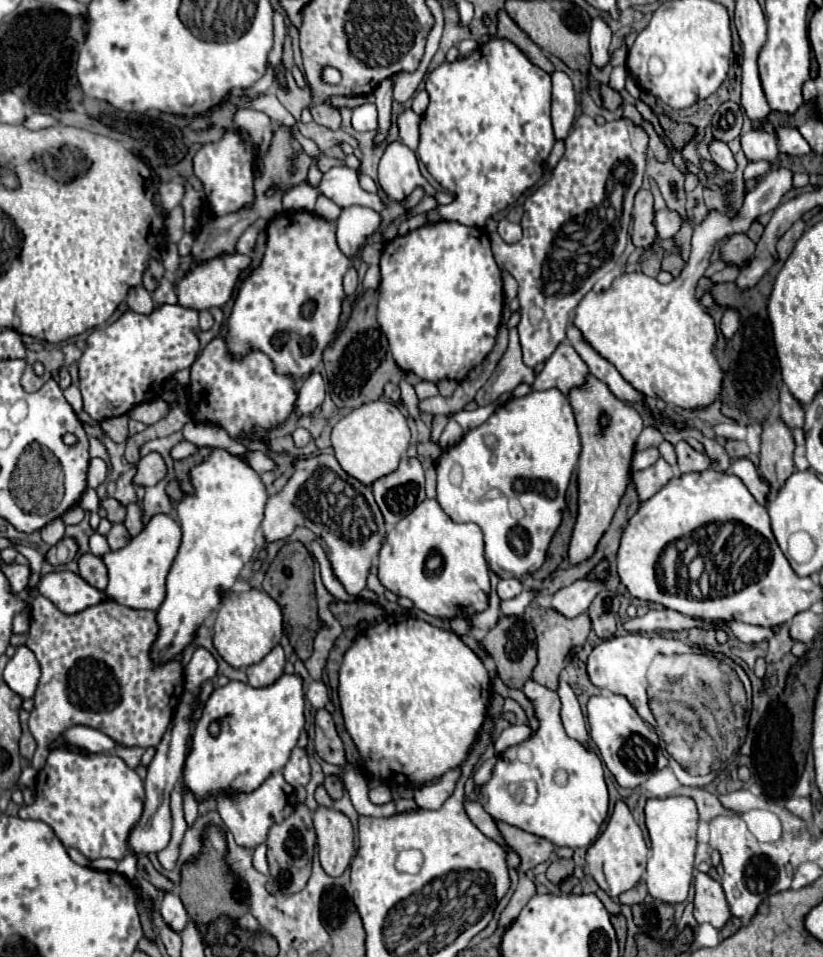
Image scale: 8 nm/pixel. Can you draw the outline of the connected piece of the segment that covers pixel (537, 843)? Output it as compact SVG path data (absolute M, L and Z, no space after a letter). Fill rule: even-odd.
M496 821L496 827L504 839L504 843L520 857L520 873L526 873L530 869L534 869L538 863L544 863L552 857L554 845L538 835L526 833L518 827L512 827L504 821Z

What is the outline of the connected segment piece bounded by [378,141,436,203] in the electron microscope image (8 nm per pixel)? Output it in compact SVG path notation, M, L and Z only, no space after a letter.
M400 141L386 147L378 167L378 185L384 195L396 203L404 201L420 185L428 195L434 196L436 193L436 189L420 175L414 151L410 151Z

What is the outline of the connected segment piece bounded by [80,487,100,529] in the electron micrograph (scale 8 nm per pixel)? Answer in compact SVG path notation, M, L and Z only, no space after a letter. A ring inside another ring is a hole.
M86 489L84 491L84 495L82 495L82 499L80 499L82 503L82 509L84 511L90 511L90 525L92 525L92 529L96 529L98 527L98 523L100 523L100 517L98 517L98 507L100 507L100 497L96 495L96 491L94 489Z

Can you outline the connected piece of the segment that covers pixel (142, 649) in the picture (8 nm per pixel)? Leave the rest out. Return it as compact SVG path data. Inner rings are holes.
M38 595L32 601L30 615L30 637L26 645L34 651L42 677L38 681L38 689L34 695L34 709L30 711L30 733L34 735L38 749L32 759L32 767L40 771L48 757L48 745L56 741L66 729L74 725L86 725L98 729L112 737L116 743L124 743L128 747L158 747L166 729L171 722L175 707L184 692L183 665L181 661L172 661L168 665L152 669L150 663L150 647L156 639L156 613L154 611L136 611L116 601L108 599L98 605L92 605L76 615L62 613L50 599Z

